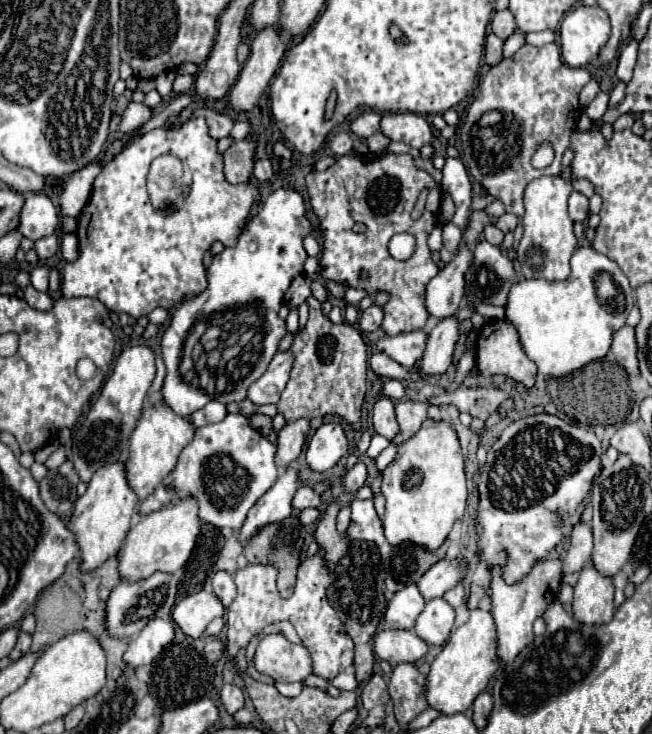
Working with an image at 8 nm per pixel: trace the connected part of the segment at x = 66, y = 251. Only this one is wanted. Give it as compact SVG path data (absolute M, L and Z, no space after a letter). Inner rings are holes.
M67 234L67 236L63 236L63 242L61 242L61 252L63 252L63 258L65 258L67 262L73 262L73 260L79 256L77 236L75 236L75 234Z

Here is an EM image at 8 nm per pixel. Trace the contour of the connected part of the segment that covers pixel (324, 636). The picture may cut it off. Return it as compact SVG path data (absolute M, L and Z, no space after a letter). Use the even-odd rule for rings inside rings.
M319 548L315 556L307 556L307 572L305 584L299 584L299 600L285 600L277 590L277 572L271 566L249 564L241 572L235 574L237 596L233 604L227 608L227 654L229 658L237 658L239 650L249 644L253 636L261 632L261 626L269 626L277 620L289 620L297 630L303 646L309 650L313 660L313 674L321 678L335 678L339 672L345 672L353 666L353 640L343 630L343 622L337 612L329 606L327 588L331 584L329 566L325 560L325 548Z

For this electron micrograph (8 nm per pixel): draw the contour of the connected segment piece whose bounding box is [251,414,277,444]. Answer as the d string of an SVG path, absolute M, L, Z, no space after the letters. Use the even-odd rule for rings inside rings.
M251 416L251 424L273 444L277 444L277 432L273 430L273 424L271 424L271 418L269 416Z

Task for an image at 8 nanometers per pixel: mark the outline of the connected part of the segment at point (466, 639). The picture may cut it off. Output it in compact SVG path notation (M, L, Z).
M475 608L469 612L469 620L451 632L441 654L431 664L431 672L427 676L429 678L429 690L427 690L429 706L443 710L443 714L465 712L473 704L477 694L487 688L497 668L499 668L499 656L497 656L495 622L489 610Z

